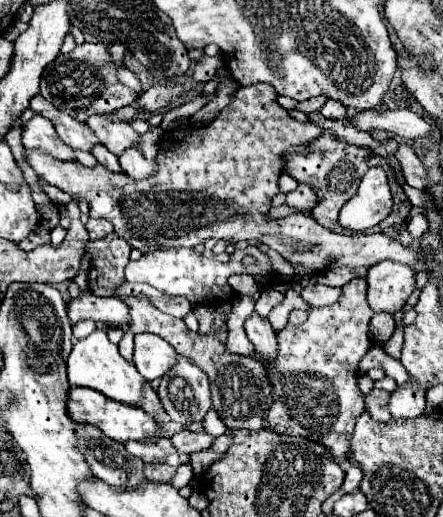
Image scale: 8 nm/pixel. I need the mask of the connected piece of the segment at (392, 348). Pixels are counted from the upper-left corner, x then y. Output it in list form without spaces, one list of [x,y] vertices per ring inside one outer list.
[[[399,310],[399,312],[396,312],[394,314],[394,320],[396,323],[395,331],[391,338],[383,344],[383,349],[389,356],[400,359],[402,347],[403,347],[403,334],[404,334],[404,328],[401,326],[401,318],[403,318],[405,311]]]

